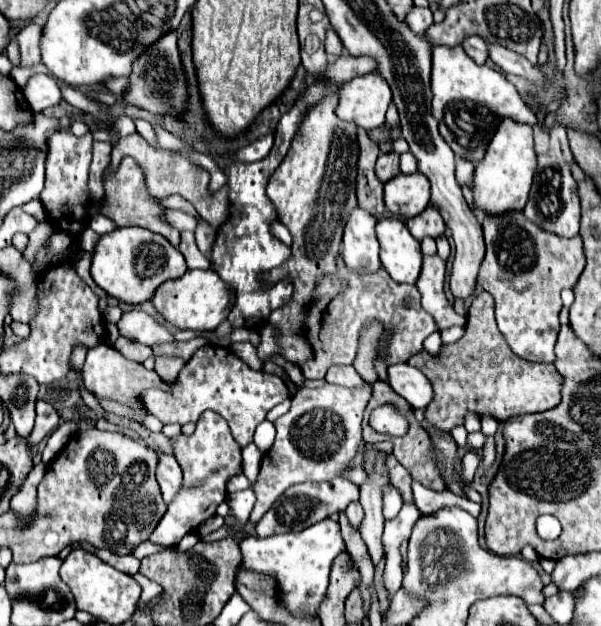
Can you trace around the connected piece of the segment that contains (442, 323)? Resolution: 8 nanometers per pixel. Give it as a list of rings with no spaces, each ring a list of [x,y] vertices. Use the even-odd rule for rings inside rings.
[[[438,254],[424,258],[416,288],[422,294],[420,300],[422,308],[434,318],[438,330],[450,328],[454,324],[456,326],[466,324],[466,318],[458,316],[444,296],[444,262],[438,258]]]

